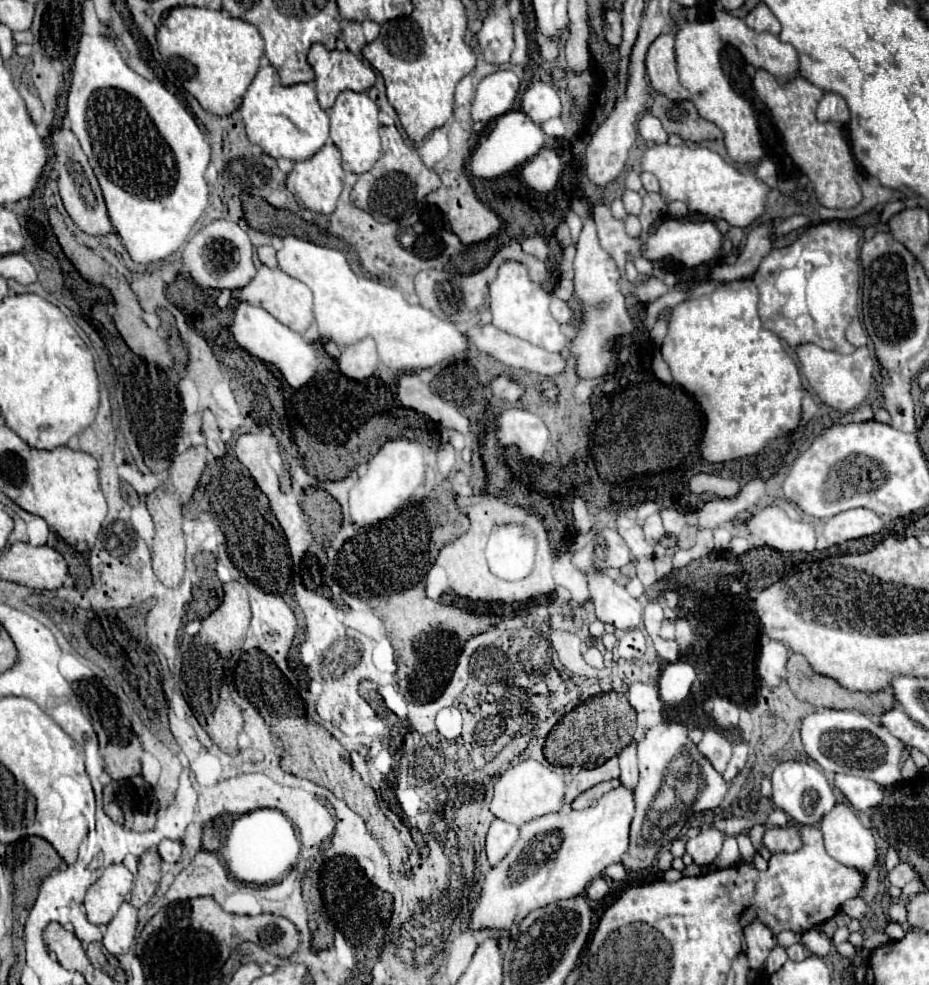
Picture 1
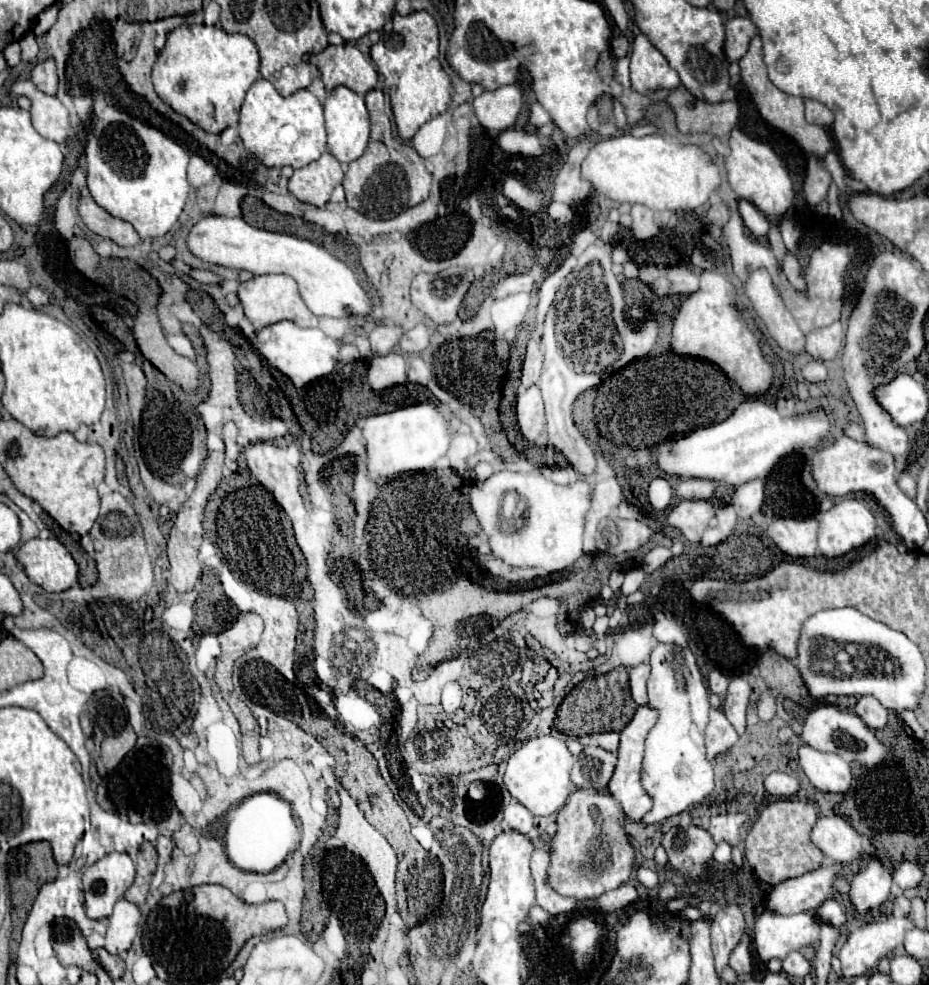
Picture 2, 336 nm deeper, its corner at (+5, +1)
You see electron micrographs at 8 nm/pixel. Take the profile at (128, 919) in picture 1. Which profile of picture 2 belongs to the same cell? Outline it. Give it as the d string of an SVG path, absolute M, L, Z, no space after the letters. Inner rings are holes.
M119 899L115 903L113 915L109 917L109 927L105 935L105 949L113 955L121 955L127 951L133 943L133 937L137 933L137 925L141 919L141 911L135 903L129 903L125 899Z

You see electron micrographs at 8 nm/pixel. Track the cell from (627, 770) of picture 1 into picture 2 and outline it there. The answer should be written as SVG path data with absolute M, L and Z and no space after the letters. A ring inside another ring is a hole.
M601 733L601 735L597 735L597 741L605 751L617 753L617 749L619 749L619 733Z

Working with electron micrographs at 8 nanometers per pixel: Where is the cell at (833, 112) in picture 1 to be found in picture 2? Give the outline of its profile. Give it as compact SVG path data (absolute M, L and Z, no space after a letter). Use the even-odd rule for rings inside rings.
M805 99L805 117L809 123L823 125L823 127L829 127L833 123L833 113L823 103L813 99Z

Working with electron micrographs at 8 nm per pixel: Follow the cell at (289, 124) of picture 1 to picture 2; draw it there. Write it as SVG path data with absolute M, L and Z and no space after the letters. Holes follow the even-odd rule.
M257 79L247 91L239 117L239 135L245 149L267 167L291 165L293 169L301 169L327 151L321 101L309 89L299 89L293 95L283 97L267 79Z

